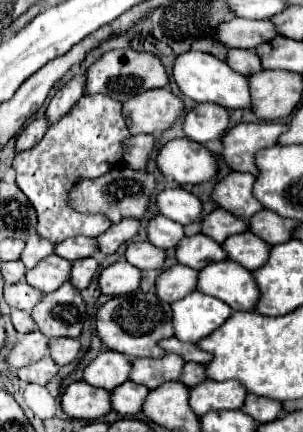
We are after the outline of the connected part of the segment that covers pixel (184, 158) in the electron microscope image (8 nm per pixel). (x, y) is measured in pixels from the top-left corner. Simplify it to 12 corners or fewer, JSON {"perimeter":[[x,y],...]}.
{"perimeter":[[186,137],[164,143],[156,165],[180,185],[216,175],[216,157]]}

